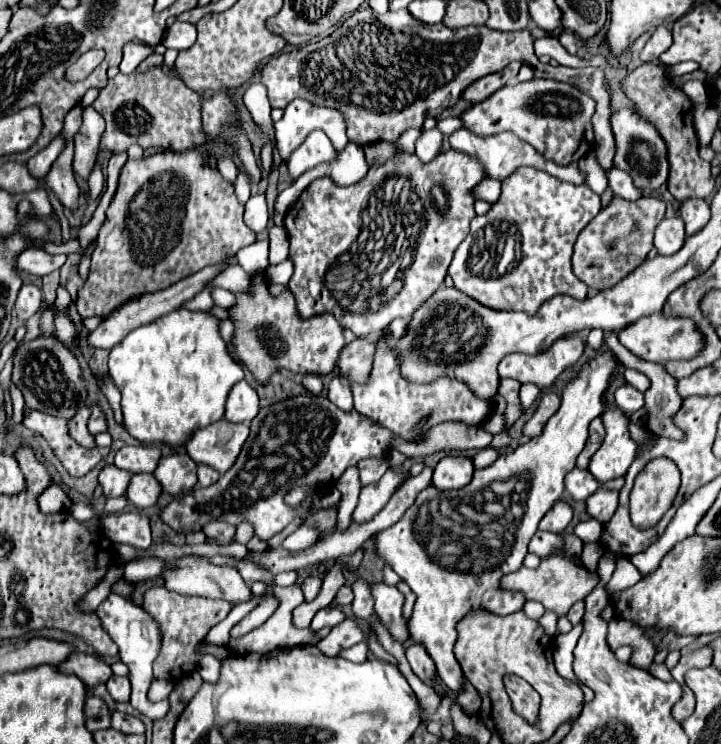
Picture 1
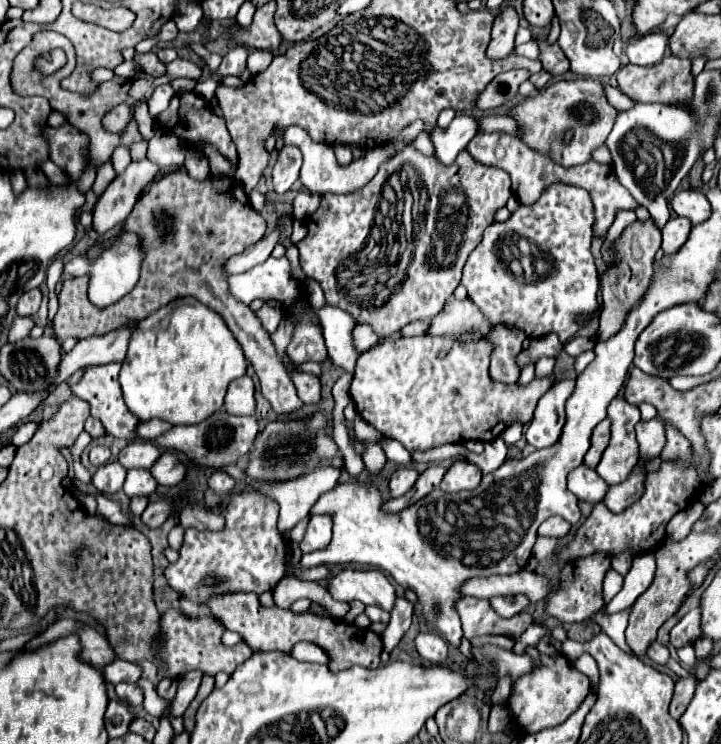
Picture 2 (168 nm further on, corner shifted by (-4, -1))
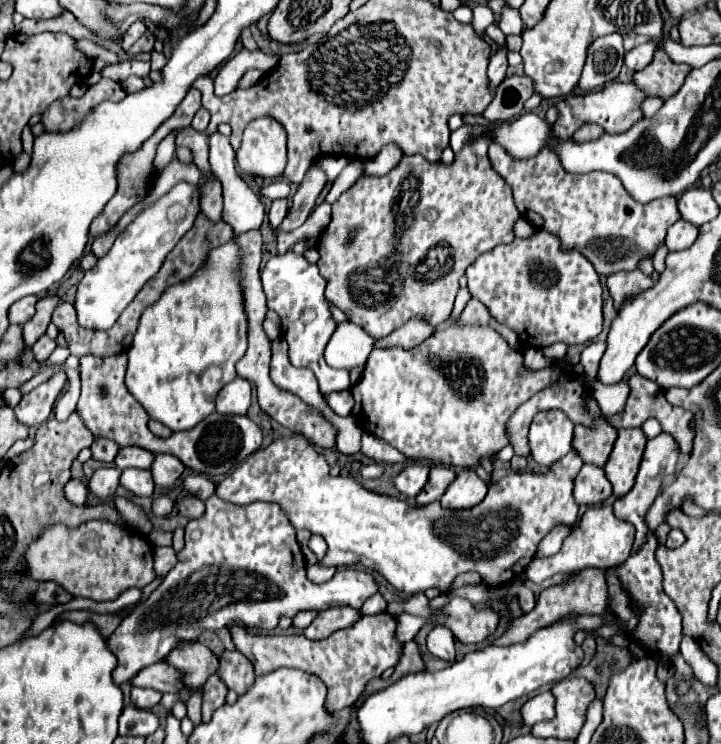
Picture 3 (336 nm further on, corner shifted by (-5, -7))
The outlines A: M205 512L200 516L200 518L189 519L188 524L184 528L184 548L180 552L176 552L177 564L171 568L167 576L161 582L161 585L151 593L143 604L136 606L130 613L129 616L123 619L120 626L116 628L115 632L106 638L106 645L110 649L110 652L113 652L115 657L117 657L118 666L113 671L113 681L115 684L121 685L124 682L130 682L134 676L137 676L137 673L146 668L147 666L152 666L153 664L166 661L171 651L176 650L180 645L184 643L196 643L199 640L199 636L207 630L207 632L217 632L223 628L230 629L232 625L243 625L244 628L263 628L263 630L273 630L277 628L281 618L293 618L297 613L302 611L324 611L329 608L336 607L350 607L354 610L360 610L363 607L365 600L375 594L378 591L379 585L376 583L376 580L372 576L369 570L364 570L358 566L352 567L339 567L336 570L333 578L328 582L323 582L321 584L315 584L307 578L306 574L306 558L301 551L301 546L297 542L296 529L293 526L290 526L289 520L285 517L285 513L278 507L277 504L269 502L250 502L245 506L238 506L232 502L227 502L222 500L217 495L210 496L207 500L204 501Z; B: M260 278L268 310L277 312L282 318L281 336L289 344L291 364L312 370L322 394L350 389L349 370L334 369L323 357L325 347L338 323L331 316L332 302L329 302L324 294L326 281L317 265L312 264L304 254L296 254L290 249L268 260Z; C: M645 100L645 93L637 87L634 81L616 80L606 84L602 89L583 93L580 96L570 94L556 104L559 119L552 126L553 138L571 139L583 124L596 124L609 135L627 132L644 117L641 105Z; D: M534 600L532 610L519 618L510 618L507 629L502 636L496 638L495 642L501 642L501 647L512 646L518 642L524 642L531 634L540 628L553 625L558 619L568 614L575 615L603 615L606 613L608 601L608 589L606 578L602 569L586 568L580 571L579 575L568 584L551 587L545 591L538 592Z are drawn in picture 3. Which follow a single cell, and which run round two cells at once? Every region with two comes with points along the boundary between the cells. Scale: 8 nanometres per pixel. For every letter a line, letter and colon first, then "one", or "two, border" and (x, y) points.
A: one
B: one
C: one
D: one

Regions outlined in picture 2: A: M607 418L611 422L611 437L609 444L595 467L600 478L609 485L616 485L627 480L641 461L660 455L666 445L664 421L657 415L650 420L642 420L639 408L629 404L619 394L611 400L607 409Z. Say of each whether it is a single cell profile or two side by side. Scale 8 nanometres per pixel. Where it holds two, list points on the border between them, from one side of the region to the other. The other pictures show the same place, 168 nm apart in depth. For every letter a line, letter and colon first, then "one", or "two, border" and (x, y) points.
A: two, border (641, 419), (634, 426), (640, 461)

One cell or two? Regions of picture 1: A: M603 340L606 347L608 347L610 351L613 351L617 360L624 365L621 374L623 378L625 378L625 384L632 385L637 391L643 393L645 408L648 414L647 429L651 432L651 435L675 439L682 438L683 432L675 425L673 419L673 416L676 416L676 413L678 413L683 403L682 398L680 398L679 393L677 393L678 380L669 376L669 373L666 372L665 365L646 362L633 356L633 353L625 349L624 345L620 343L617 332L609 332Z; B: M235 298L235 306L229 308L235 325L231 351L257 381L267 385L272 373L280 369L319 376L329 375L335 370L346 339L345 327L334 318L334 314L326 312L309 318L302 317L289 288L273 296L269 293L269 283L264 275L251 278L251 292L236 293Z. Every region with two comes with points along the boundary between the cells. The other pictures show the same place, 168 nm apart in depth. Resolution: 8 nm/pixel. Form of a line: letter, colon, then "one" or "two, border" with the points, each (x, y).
A: two, border (624, 369), (626, 367), (635, 368), (647, 377), (650, 383), (643, 394)
B: one

